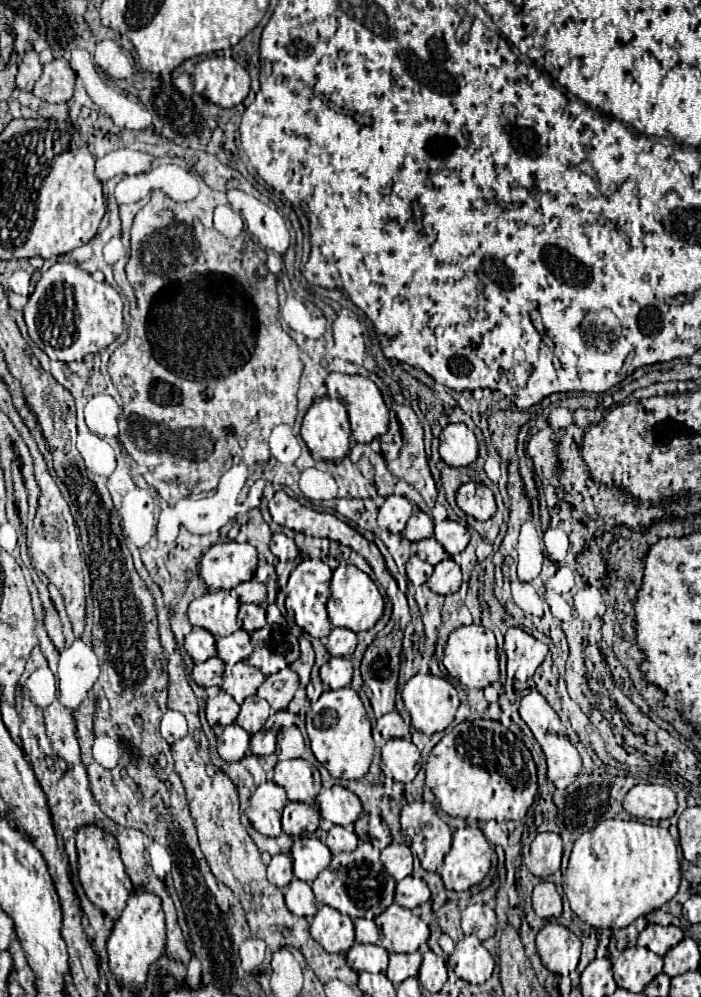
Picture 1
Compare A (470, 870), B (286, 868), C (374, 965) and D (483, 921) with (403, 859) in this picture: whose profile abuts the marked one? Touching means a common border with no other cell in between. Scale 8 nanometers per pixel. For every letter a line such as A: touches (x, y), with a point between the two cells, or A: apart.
A: apart
B: apart
C: apart
D: apart

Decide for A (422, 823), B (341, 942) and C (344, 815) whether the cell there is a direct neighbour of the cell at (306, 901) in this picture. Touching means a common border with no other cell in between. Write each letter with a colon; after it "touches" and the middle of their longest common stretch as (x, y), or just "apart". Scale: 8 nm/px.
A: apart
B: touches (315, 913)
C: apart

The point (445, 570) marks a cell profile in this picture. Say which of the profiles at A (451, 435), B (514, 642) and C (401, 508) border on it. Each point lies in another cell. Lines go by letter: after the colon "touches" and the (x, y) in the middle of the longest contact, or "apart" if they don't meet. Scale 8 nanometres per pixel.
A: apart
B: apart
C: apart

